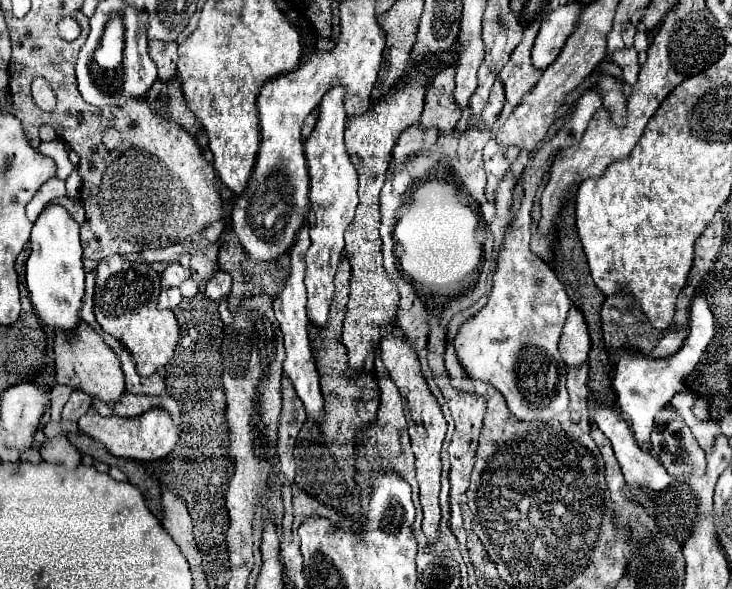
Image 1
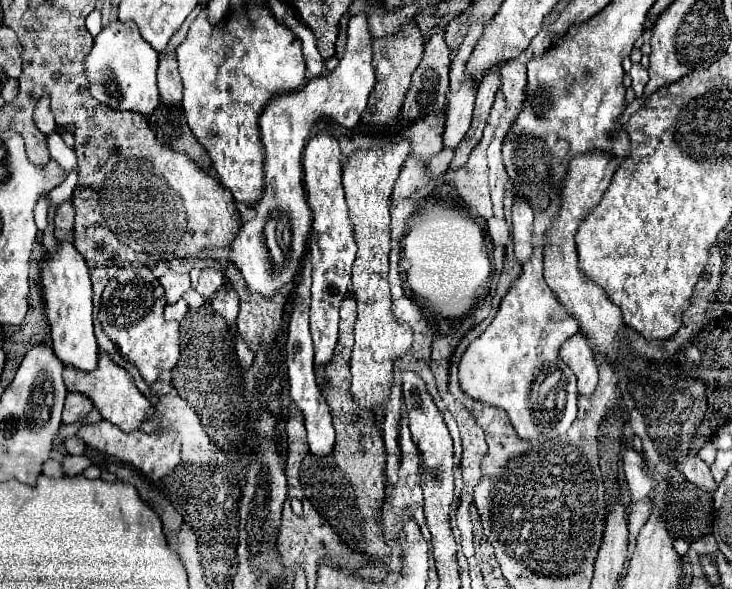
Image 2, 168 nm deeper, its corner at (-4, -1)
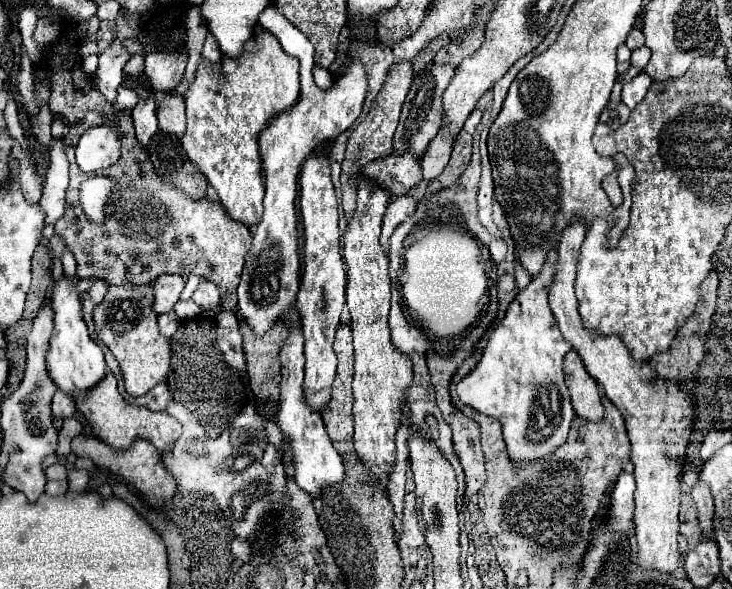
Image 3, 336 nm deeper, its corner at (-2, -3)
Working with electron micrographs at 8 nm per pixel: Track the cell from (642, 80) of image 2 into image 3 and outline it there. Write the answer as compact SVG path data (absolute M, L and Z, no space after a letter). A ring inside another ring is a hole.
M645 72L637 74L633 80L629 80L627 84L623 84L621 100L623 100L629 108L637 106L637 104L643 100L643 96L647 94L647 90L649 90L649 86L651 86L651 82L653 82L653 80L651 80Z

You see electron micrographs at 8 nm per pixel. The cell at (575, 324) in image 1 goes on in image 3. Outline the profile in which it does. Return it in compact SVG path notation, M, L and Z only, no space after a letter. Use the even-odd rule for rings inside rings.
M573 350L567 352L565 356L563 372L565 372L565 384L571 392L571 402L575 412L587 420L601 420L605 416L605 410L601 406L597 382L591 380L591 376L583 366L583 360Z

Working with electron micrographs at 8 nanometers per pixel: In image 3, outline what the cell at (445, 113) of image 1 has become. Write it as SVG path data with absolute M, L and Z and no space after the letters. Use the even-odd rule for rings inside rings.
M389 154L385 158L377 158L363 166L363 174L381 184L391 192L391 196L399 196L411 190L421 180L421 160L411 154Z

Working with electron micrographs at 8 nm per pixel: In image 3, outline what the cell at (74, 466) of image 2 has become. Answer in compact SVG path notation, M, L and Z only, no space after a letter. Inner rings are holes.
M73 468L69 472L69 492L83 492L89 480L89 472L87 470L77 470Z

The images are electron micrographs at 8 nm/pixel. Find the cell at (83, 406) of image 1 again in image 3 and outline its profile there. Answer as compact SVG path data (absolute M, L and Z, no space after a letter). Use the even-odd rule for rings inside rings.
M59 390L59 392L53 396L51 410L53 410L53 416L55 416L55 418L73 418L73 416L77 414L75 400L73 400L71 396L67 396L67 392L63 392L63 390Z

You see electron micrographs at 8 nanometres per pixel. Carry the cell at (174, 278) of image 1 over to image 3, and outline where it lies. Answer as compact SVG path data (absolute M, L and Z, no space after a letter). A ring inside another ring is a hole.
M163 274L153 282L153 290L155 290L155 302L153 308L157 314L163 314L167 310L173 310L173 306L177 304L181 292L185 288L185 278L179 274Z

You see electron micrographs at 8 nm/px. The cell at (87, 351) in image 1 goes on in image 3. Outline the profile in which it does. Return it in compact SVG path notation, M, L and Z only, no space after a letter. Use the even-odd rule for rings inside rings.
M109 372L97 386L89 388L87 392L77 394L77 408L79 412L91 422L93 434L105 442L109 442L117 450L125 450L131 446L135 438L145 438L149 440L159 452L167 452L171 442L175 442L181 434L181 424L169 416L167 412L151 412L149 408L143 406L133 406L129 404L117 390L117 380Z

